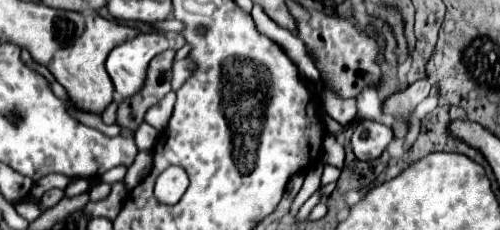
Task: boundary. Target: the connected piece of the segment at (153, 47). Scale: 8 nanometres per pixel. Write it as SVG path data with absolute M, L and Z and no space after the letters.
M141 33L131 41L115 47L107 57L107 71L115 91L127 99L141 91L149 61L169 47L161 33Z

